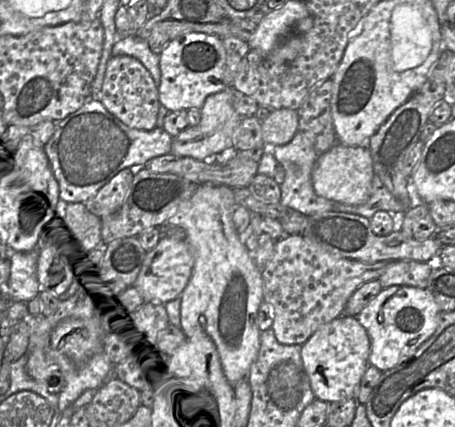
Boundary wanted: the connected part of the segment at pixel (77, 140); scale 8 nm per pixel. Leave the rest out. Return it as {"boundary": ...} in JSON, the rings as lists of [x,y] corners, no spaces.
{"boundary":[[[97,99],[87,100],[77,111],[55,123],[55,131],[43,151],[51,175],[54,178],[58,200],[65,203],[85,203],[96,196],[99,189],[107,184],[118,172],[133,165],[144,165],[150,159],[171,151],[173,137],[164,128],[144,131],[129,128],[111,114]]]}

